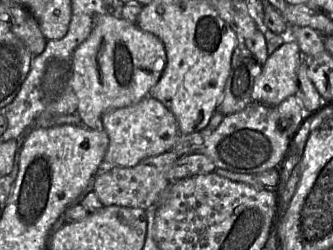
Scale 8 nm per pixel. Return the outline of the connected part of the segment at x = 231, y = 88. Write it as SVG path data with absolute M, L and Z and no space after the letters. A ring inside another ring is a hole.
M240 43L232 53L230 73L216 111L228 116L250 105L251 92L262 68L245 45Z

